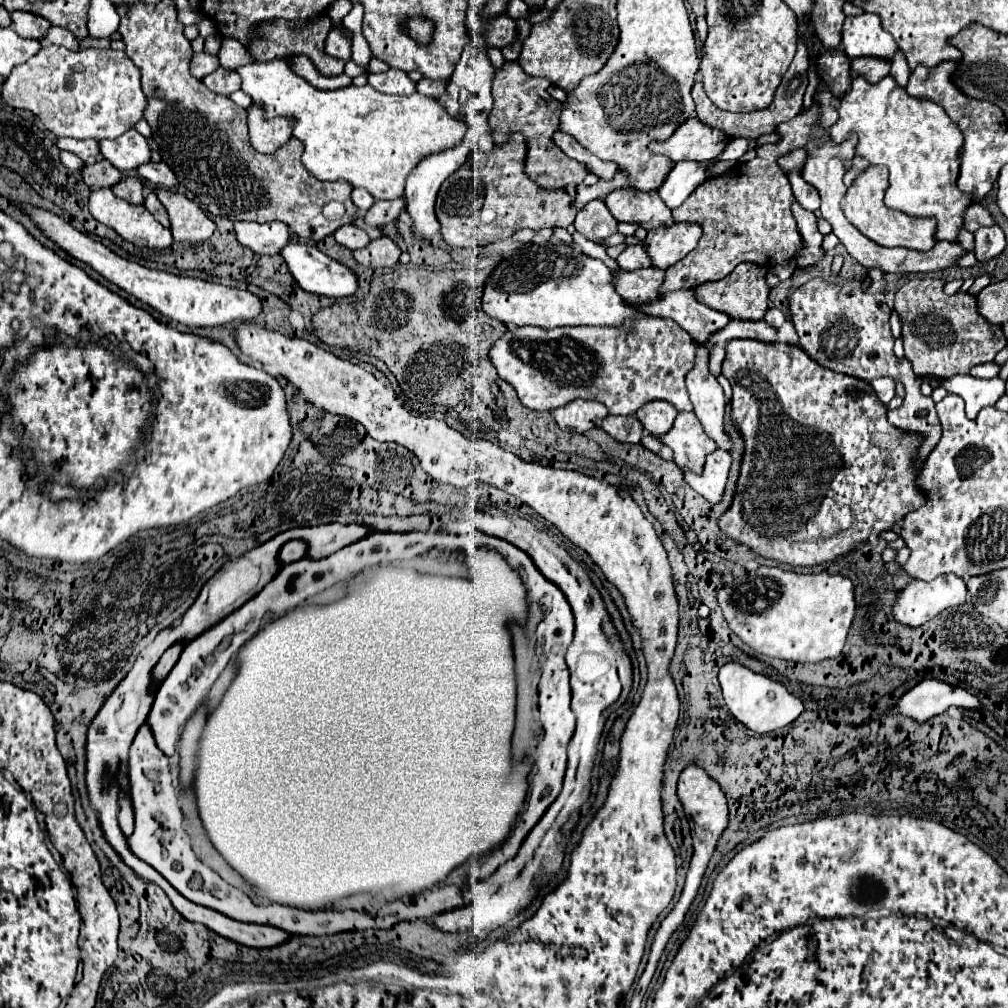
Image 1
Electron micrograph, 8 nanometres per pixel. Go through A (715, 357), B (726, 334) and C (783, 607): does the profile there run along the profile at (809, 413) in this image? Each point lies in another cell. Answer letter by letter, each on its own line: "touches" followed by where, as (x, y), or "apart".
A: touches (723, 359)
B: touches (750, 339)
C: touches (786, 567)

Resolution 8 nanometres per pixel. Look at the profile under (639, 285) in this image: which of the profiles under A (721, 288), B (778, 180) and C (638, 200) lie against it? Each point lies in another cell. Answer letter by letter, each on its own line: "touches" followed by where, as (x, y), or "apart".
A: apart
B: touches (663, 280)
C: apart

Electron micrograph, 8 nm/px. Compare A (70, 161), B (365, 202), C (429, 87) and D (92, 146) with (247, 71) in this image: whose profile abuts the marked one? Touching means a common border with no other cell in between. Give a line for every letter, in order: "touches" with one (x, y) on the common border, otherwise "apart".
A: apart
B: touches (367, 191)
C: touches (426, 95)
D: apart

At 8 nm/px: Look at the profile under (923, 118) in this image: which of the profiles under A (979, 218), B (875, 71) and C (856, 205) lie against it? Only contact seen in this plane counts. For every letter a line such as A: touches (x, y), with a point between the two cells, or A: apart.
A: touches (963, 213)
B: touches (870, 81)
C: touches (900, 210)

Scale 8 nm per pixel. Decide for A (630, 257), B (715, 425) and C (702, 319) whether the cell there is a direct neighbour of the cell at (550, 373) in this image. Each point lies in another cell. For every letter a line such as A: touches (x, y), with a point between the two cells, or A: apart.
A: apart
B: touches (685, 381)
C: touches (679, 326)

